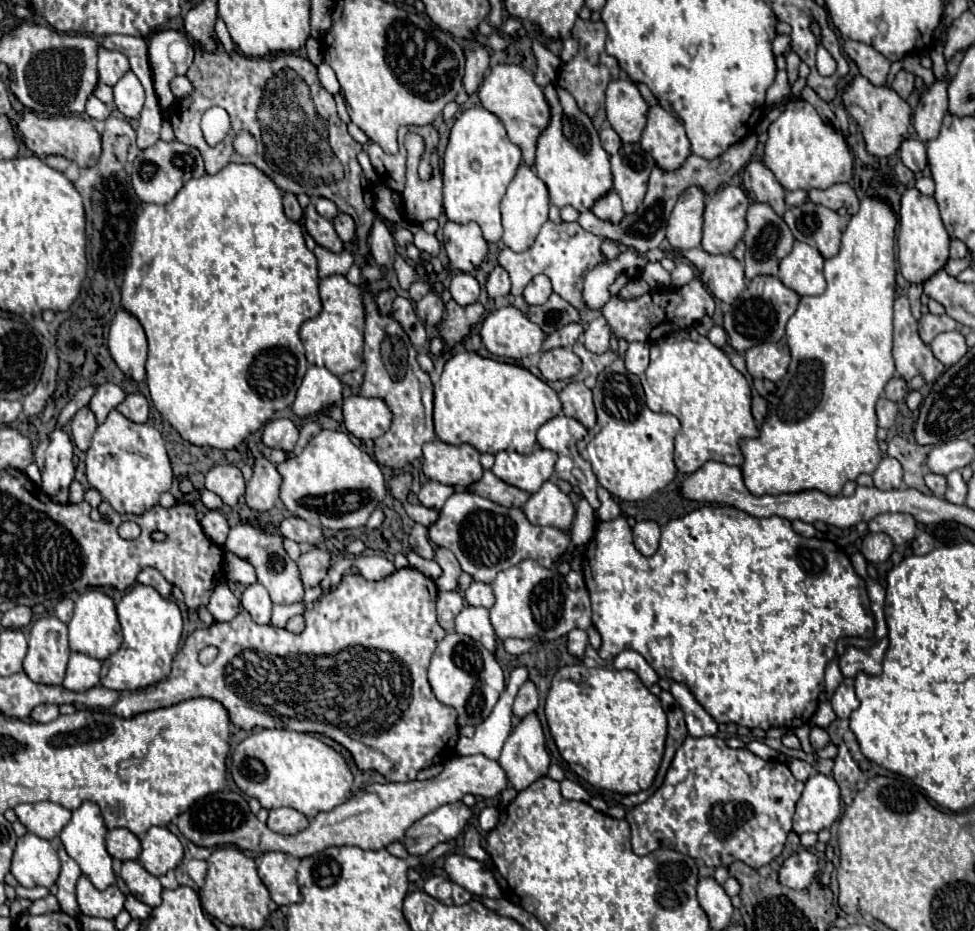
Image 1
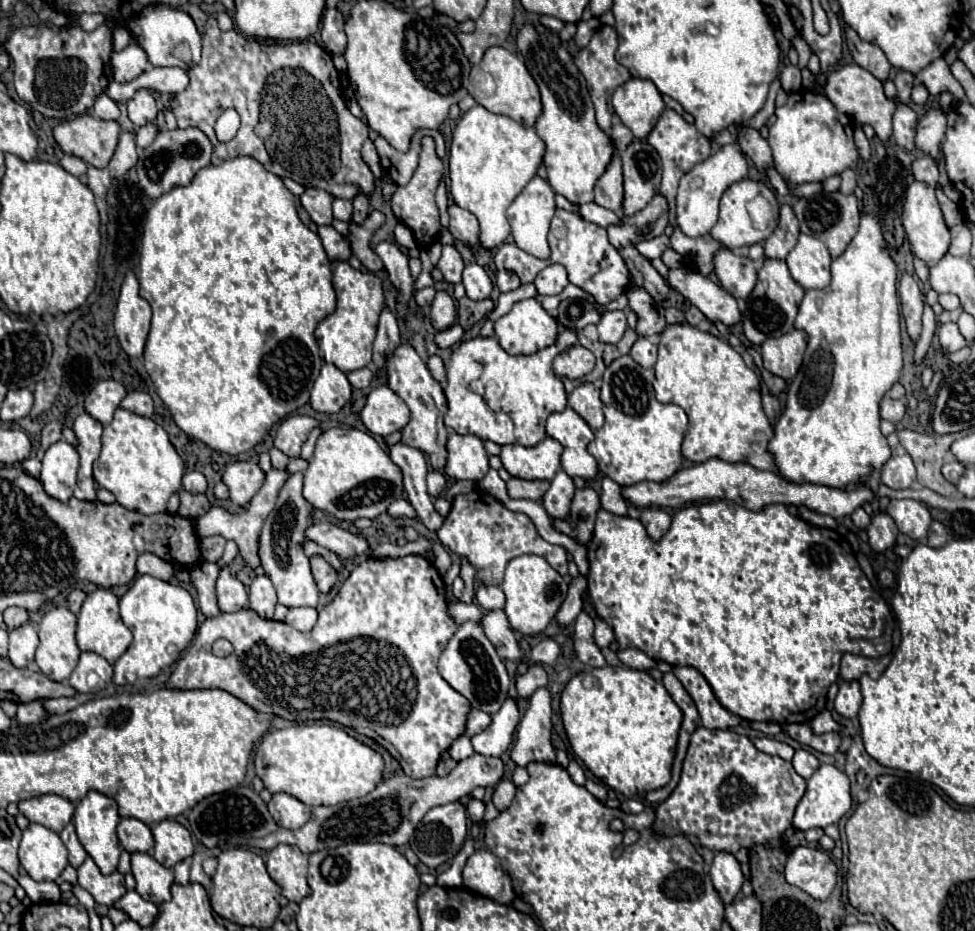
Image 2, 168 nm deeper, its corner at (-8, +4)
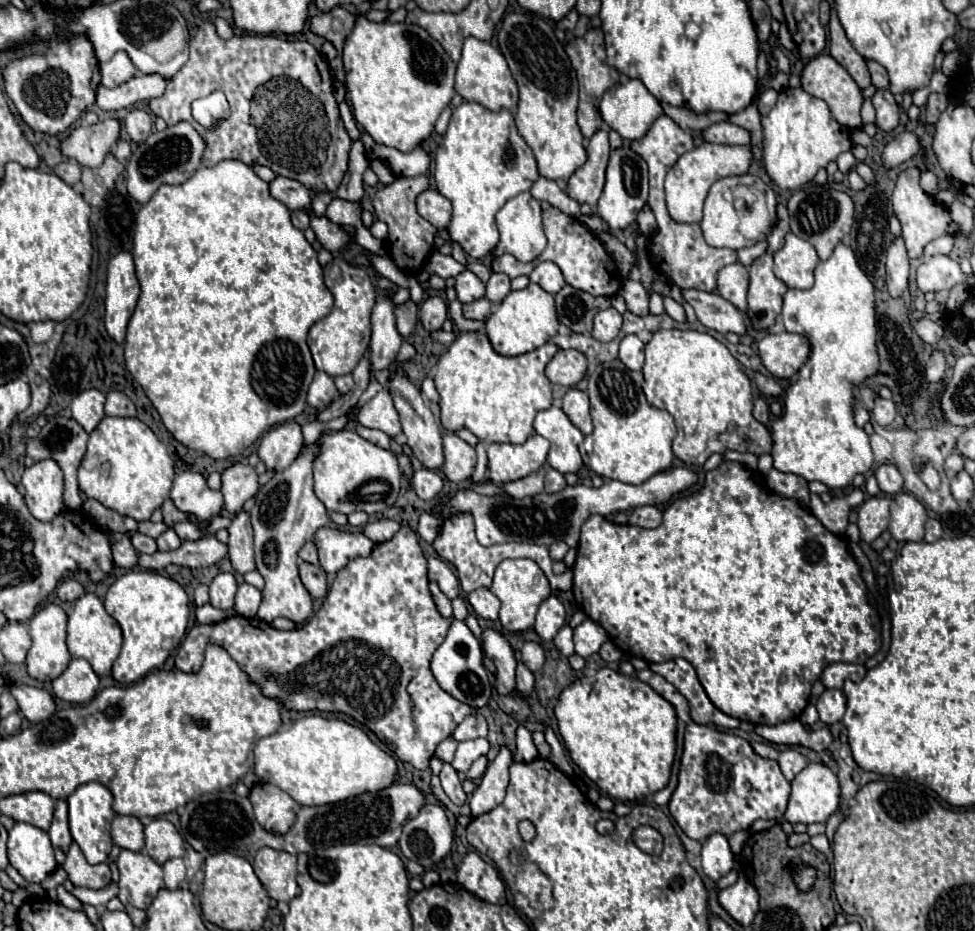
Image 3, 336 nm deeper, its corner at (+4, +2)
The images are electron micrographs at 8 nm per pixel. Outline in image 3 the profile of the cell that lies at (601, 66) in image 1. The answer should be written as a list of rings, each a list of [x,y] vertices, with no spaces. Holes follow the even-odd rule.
[[[588,29],[586,35],[574,39],[568,47],[566,53],[570,57],[572,67],[576,69],[578,83],[580,83],[580,105],[578,105],[578,125],[584,133],[586,139],[590,139],[600,127],[602,127],[602,117],[598,113],[598,103],[604,95],[604,91],[612,89],[618,85],[620,73],[606,65],[606,49],[604,49],[604,33],[600,29]]]

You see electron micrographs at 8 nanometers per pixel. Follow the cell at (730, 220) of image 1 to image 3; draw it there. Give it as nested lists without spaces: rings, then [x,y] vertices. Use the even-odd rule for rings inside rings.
[[[728,177],[722,181],[716,181],[710,187],[710,193],[704,203],[704,219],[700,223],[704,239],[712,247],[728,247],[728,249],[742,249],[750,247],[754,241],[748,241],[740,235],[738,223],[740,217],[732,203],[724,199],[724,191],[736,185],[754,183],[754,177]]]

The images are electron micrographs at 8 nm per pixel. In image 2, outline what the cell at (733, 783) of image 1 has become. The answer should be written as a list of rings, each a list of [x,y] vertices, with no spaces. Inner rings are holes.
[[[700,725],[692,733],[678,787],[668,797],[668,801],[662,801],[656,807],[654,829],[662,835],[682,835],[684,833],[694,845],[698,843],[712,851],[736,853],[738,849],[752,847],[752,845],[778,847],[782,833],[792,825],[794,809],[798,801],[802,799],[804,791],[806,791],[806,781],[798,777],[790,761],[758,751],[746,735],[738,735],[734,731],[722,731],[722,729],[706,729]],[[710,819],[718,821],[716,833],[708,831]]]

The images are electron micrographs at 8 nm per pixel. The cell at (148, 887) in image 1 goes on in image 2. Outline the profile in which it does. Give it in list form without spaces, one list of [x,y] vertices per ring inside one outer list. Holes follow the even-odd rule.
[[[132,853],[132,875],[136,879],[136,893],[142,899],[154,905],[170,901],[174,873],[168,867],[160,865],[152,855]]]

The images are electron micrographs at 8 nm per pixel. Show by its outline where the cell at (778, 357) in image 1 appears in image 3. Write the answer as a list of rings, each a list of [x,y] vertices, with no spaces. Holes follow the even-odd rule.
[[[768,333],[758,343],[758,355],[762,359],[762,365],[770,371],[776,379],[792,379],[802,363],[806,363],[810,355],[810,343],[806,337],[798,333],[780,333],[772,335]]]

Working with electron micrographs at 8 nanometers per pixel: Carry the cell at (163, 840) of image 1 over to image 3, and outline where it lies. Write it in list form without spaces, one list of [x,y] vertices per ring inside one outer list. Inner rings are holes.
[[[152,819],[146,827],[146,853],[158,863],[184,855],[184,841],[178,829],[166,819]]]

